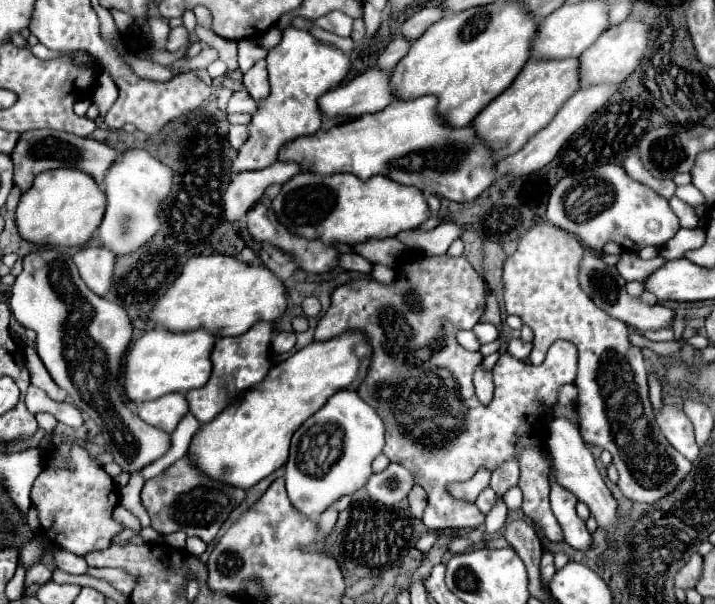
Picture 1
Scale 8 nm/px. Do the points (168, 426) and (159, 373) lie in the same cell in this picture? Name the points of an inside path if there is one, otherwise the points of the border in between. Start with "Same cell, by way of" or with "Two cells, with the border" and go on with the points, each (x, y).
Two cells, with the border (137, 405), (146, 401), (151, 401), (160, 398), (165, 394), (184, 393)

